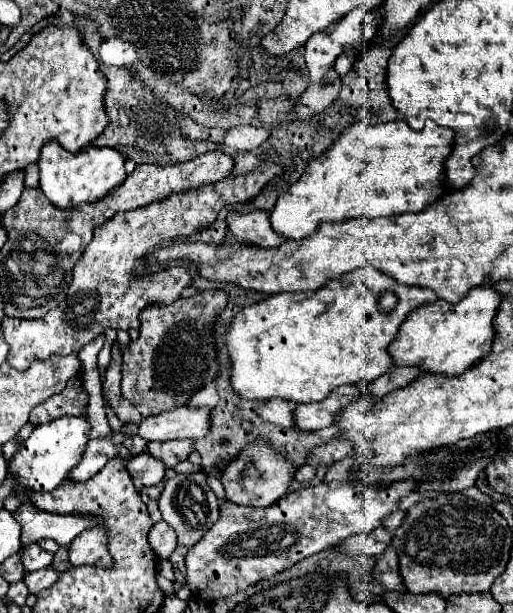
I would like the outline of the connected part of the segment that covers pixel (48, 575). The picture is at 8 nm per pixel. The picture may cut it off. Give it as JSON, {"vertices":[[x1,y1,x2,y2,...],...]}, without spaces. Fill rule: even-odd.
{"vertices":[[48,566,44,570,30,572,30,574,24,576,24,584,26,584,26,588,28,588,30,594,38,594,40,590,50,588,56,580,58,580,58,572,52,566]]}

